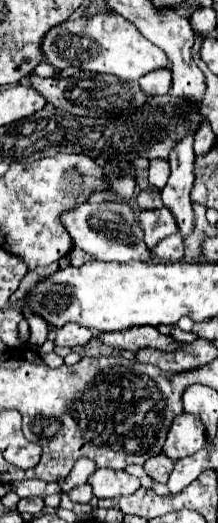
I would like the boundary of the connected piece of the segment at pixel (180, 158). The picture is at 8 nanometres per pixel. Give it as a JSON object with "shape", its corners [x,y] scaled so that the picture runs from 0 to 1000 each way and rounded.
{"shape":[[[862,254],[780,289],[789,335],[761,358],[734,365],[752,392],[798,400],[817,438],[835,449],[862,449],[890,430],[881,384],[872,384],[872,361],[890,350],[890,331],[881,331],[890,300],[899,300],[890,296],[890,254]]]}

